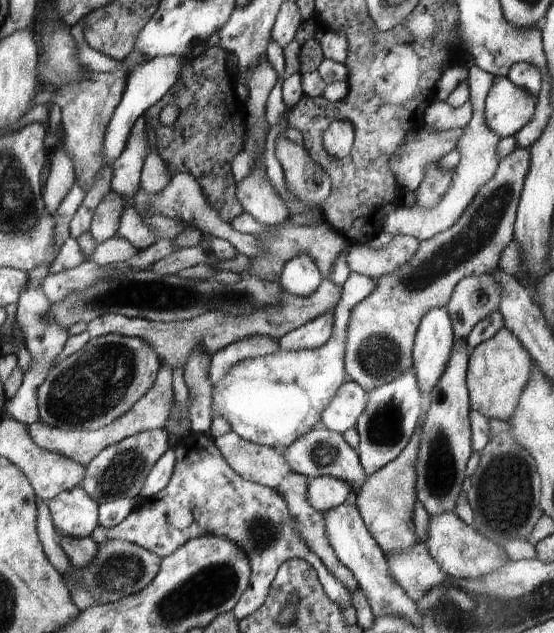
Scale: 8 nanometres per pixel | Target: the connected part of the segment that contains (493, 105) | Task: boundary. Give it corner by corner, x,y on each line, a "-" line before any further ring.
506,76
494,78
485,101
486,125
498,137
516,135
537,115
537,95
514,85

